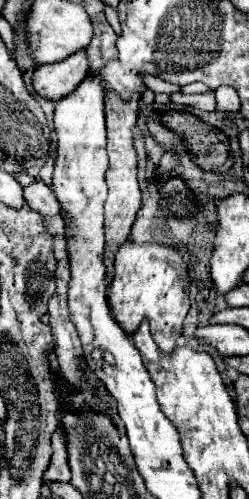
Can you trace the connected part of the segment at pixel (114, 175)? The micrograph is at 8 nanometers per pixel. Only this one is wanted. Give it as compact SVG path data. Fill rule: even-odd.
M108 92L106 98L106 130L108 130L108 158L110 166L106 170L106 184L108 184L108 198L104 204L104 230L106 230L106 252L104 264L106 274L114 274L114 256L112 248L118 248L120 242L128 240L132 222L142 202L142 192L136 180L136 150L132 146L134 128L138 124L138 96L132 96L130 102L124 102L118 94Z

